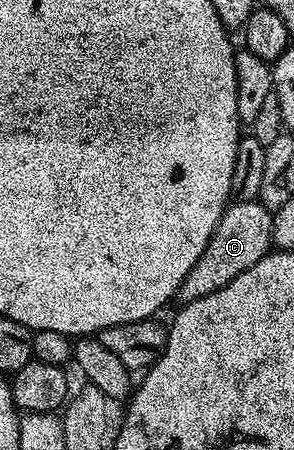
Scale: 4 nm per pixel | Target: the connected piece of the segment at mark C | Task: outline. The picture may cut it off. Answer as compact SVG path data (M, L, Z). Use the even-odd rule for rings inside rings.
M257 200L253 202L231 201L226 211L220 216L216 224L216 232L212 240L208 240L208 248L196 260L196 268L184 276L184 284L180 284L176 298L179 303L185 304L192 300L200 300L200 296L208 296L208 292L216 292L216 288L224 288L240 272L248 272L256 260L271 253L274 246L274 214L264 204Z

